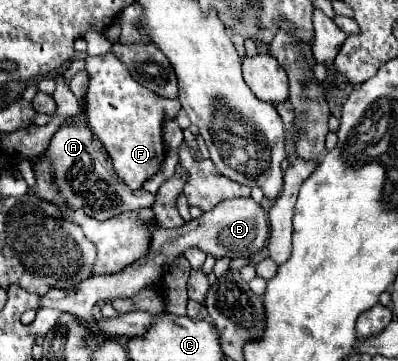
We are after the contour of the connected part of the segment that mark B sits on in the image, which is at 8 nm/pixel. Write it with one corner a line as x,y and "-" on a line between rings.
232,199
232,201
218,203
214,209
210,209
202,217
192,219
178,229
150,227
150,231
152,231
152,241
150,241
148,255
144,255
142,259
138,259
136,263
128,265
126,269
122,269
118,273
92,275
90,279
78,283
70,291
50,289
46,295
40,297
40,307
68,311
68,313
74,313
78,317
92,321
94,319
92,307
98,299
132,298
136,297
142,289
146,289
150,285
158,285
164,279
164,275
168,273
170,263
176,257
184,255
190,247
196,247
196,249
204,251
206,255
212,255
214,259
222,259
222,257
238,259
238,257
248,257
252,253
258,253
268,239
268,219
266,219
266,211
252,199

